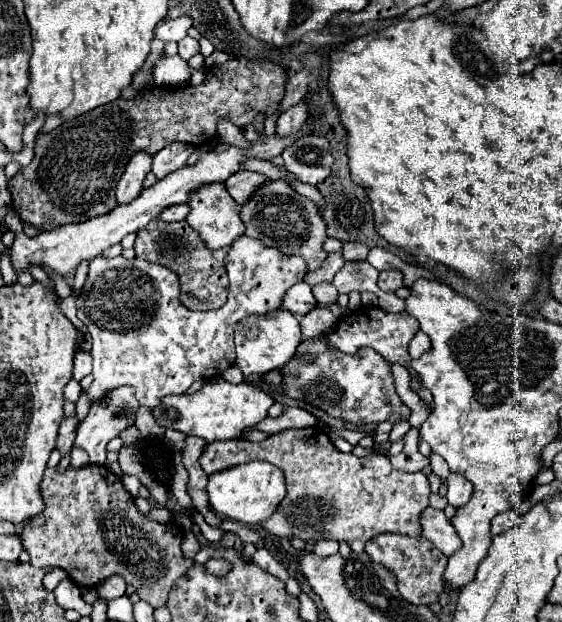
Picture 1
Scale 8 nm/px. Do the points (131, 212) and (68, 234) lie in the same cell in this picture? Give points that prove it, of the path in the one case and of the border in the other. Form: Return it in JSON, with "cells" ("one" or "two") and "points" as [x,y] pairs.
{"cells":"one","points":[[99,232]]}

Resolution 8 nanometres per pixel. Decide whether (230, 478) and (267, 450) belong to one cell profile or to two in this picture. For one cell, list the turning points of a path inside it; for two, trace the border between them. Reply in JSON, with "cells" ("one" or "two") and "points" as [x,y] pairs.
{"cells":"two","points":[[208,476],[225,469],[230,469],[235,465],[263,460],[273,463],[273,465],[280,467],[280,470],[283,470],[286,486]]}

